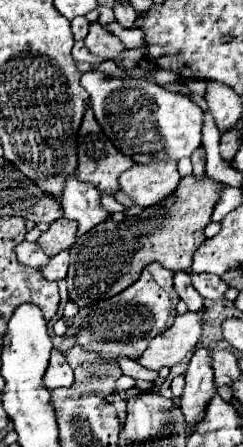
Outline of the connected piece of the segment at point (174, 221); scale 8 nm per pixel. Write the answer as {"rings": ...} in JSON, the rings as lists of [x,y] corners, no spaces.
{"rings":[[[193,174],[183,176],[179,184],[183,184],[179,190],[167,196],[161,204],[143,208],[139,216],[127,216],[121,222],[113,222],[111,218],[103,220],[91,232],[77,238],[69,248],[71,264],[65,278],[73,302],[87,306],[95,300],[105,300],[123,292],[137,282],[141,270],[155,260],[173,272],[191,268],[193,252],[207,240],[205,226],[211,222],[213,206],[221,198],[225,184],[209,176],[197,178]]]}

